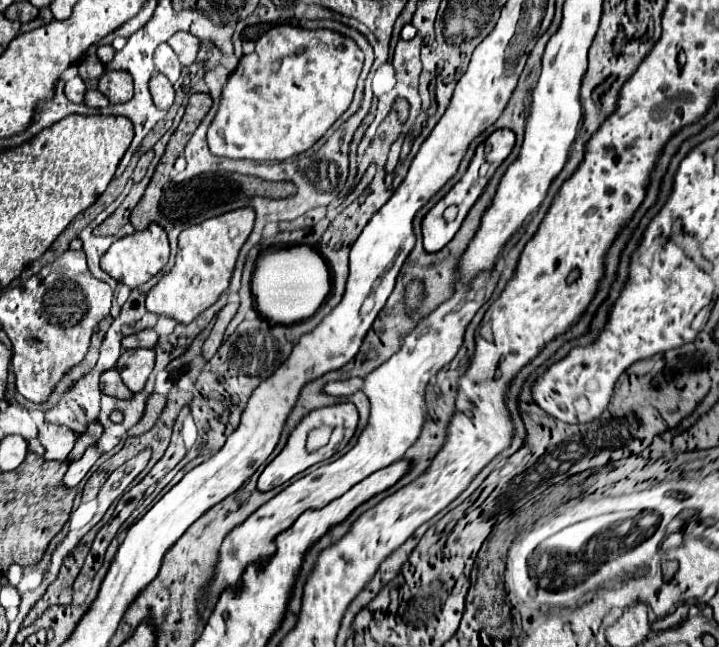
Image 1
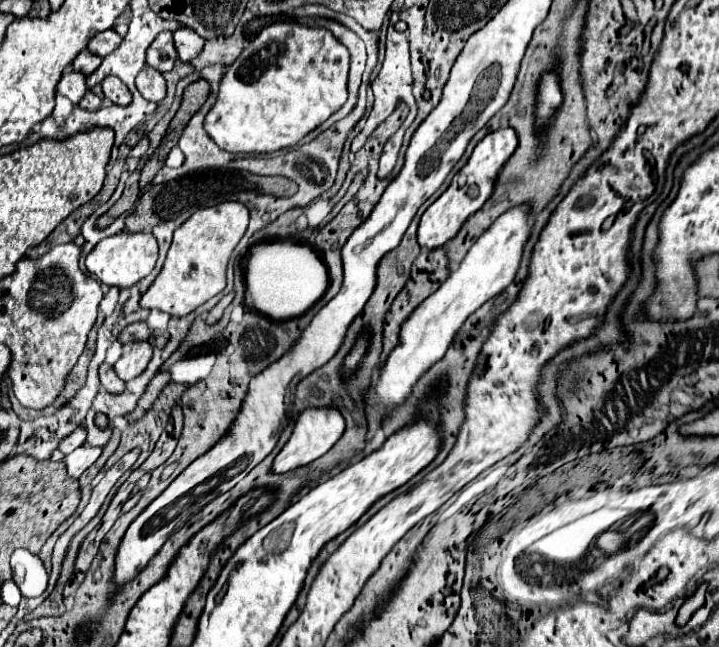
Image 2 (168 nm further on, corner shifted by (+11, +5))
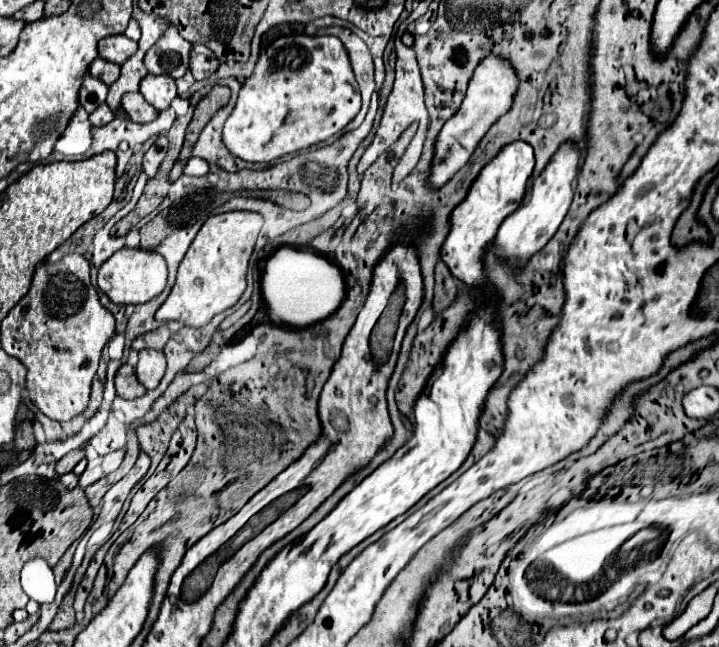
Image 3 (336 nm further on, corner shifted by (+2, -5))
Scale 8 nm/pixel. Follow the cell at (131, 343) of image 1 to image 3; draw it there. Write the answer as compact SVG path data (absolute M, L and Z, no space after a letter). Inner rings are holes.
M161 325L155 331L149 331L149 333L141 335L141 337L137 337L131 347L135 351L141 351L141 349L163 349L165 343L167 343L167 339L169 339L169 335L171 335L169 327Z

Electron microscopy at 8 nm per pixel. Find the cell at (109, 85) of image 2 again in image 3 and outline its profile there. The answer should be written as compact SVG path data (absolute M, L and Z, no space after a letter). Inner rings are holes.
M125 93L121 99L121 105L123 105L125 113L129 115L129 119L137 121L137 123L153 121L159 115L157 109L153 105L149 105L139 93Z

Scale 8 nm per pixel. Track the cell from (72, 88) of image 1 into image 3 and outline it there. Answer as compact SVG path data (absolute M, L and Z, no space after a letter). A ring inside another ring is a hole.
M87 75L83 79L81 91L79 91L79 103L83 105L83 109L87 113L93 113L99 105L105 103L105 97L107 97L107 85L101 83L99 79Z

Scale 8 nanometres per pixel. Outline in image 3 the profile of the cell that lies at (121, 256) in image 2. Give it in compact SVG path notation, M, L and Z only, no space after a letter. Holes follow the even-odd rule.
M119 249L115 251L101 267L97 273L99 289L107 293L107 297L115 305L137 305L137 303L147 303L153 299L157 293L165 289L167 283L167 265L163 255L157 255L157 251L147 251L147 249Z

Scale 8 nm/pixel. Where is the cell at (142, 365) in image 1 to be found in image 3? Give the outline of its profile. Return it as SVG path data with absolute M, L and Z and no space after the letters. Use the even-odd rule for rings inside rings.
M143 349L139 351L139 363L135 367L137 381L145 389L155 389L165 373L165 355L163 351L153 351L153 349Z

